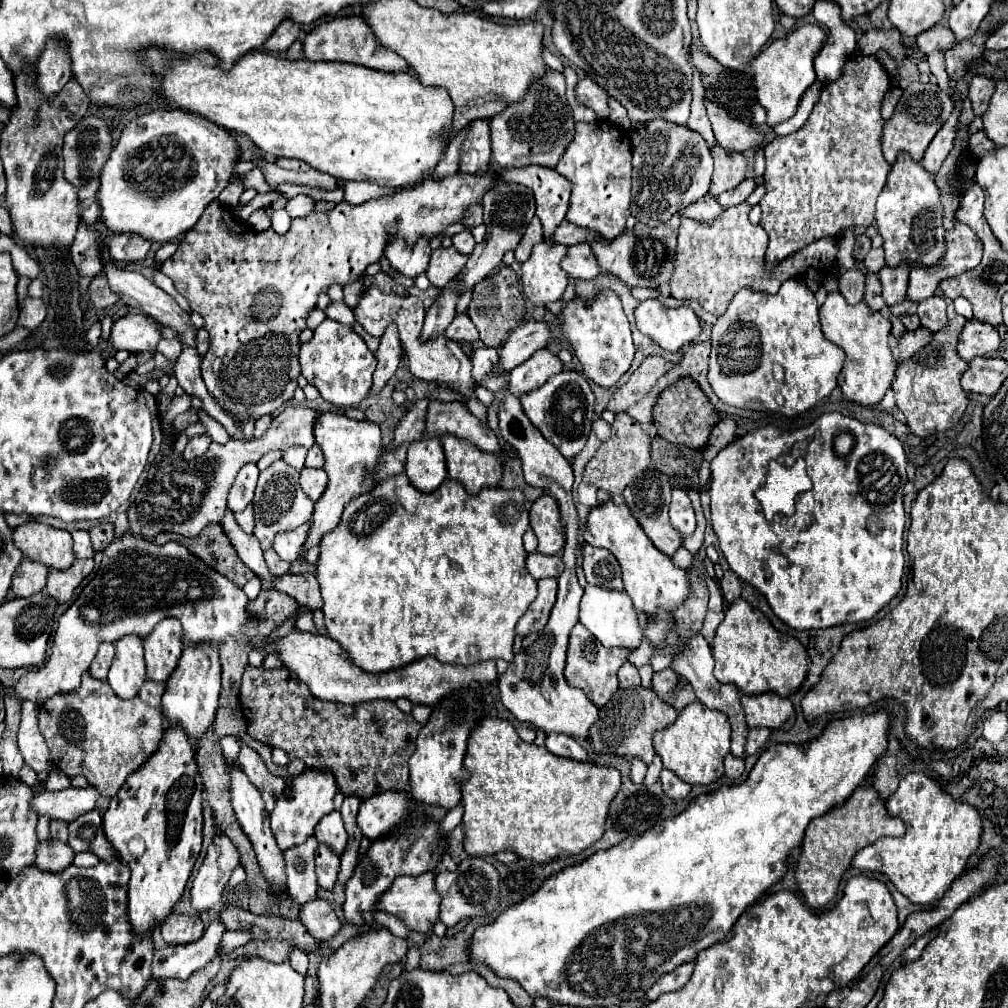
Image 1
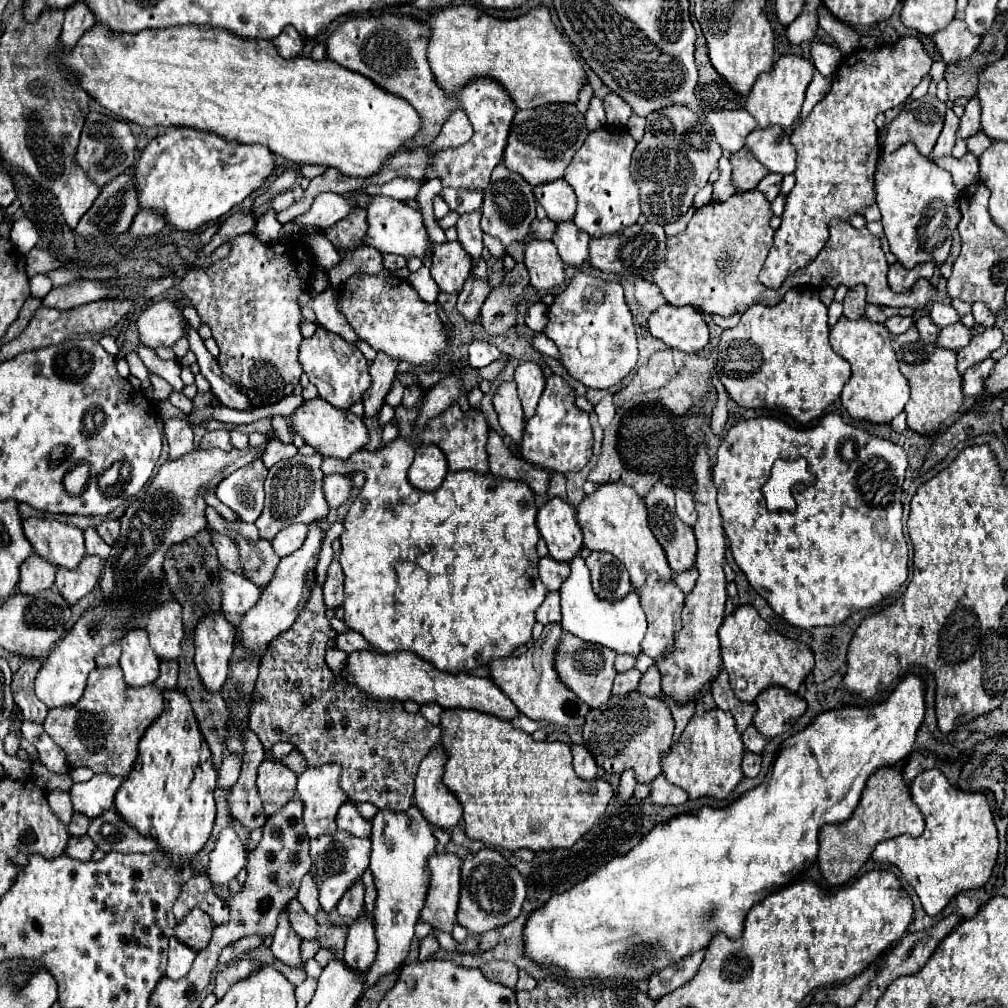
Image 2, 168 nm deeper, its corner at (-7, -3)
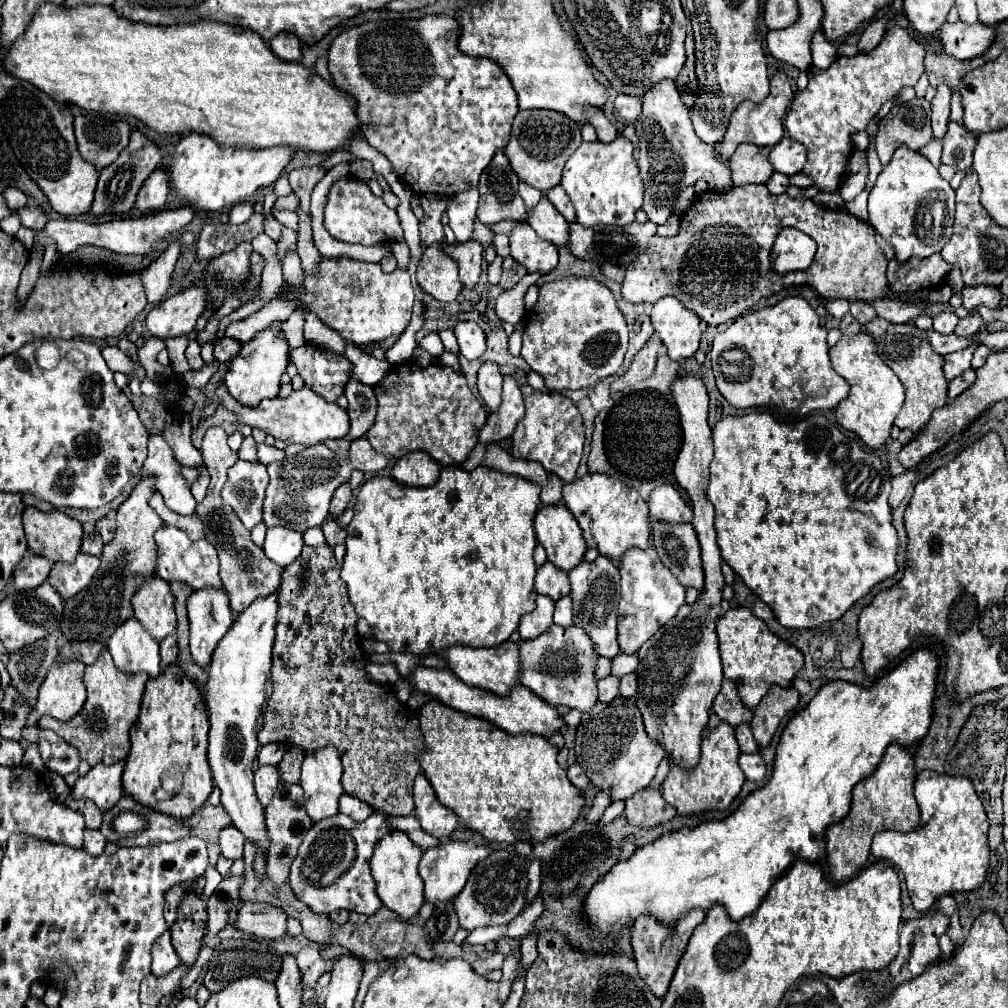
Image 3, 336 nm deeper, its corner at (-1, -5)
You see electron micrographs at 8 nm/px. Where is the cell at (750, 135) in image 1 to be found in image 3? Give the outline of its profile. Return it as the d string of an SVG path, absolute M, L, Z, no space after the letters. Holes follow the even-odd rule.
M784 135L782 141L770 149L770 163L778 173L798 175L806 163L806 147Z

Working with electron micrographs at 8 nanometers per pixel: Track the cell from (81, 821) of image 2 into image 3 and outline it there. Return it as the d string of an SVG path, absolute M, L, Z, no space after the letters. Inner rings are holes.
M86 799L76 803L80 803L80 813L86 819L86 829L98 829L102 825L102 811L92 801L86 801Z

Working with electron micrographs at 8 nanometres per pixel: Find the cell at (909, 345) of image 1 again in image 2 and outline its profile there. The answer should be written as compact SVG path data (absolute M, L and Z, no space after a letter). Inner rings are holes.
M960 321L954 323L954 325L948 325L944 329L940 329L938 333L938 339L936 339L936 345L938 347L944 347L944 349L954 349L958 351L960 347L968 345L970 341L970 329L964 327Z

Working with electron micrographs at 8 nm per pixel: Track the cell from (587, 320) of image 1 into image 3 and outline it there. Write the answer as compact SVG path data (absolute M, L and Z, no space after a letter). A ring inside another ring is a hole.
M562 277L540 285L538 301L524 325L522 357L542 375L548 391L594 387L620 369L628 347L628 327L614 295L594 279Z

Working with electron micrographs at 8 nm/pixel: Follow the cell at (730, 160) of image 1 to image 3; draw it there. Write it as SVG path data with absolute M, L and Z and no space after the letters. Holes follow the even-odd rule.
M748 143L740 145L728 161L728 165L732 167L734 185L766 183L774 175L774 167L772 163L768 163L768 151L770 147L758 147Z

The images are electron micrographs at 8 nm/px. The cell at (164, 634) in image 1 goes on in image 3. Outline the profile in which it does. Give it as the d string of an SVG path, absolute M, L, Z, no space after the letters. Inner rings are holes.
M156 573L146 575L142 585L132 597L134 617L150 631L150 635L162 641L176 629L174 597L170 585Z

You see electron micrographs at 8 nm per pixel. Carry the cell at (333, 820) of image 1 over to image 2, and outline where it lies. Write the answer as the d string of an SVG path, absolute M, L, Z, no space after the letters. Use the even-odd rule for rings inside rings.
M346 801L336 817L338 831L348 831L354 833L354 837L368 837L370 835L370 821L362 819L360 813L356 811L352 801Z

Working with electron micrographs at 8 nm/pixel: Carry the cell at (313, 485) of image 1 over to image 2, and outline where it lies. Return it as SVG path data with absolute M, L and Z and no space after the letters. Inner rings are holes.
M326 475L322 479L322 491L332 509L340 507L344 501L348 501L352 493L352 481L346 475Z

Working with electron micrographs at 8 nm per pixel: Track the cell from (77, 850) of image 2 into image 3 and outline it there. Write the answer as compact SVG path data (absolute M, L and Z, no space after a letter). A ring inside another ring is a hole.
M86 831L84 833L84 849L90 851L92 855L100 855L104 853L104 847L106 847L106 839L100 831Z

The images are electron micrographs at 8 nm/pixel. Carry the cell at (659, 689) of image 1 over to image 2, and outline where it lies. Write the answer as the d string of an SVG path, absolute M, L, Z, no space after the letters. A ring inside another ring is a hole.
M652 665L640 679L640 685L638 685L638 691L648 695L648 697L656 697L656 699L662 699L662 675L658 671L656 665Z

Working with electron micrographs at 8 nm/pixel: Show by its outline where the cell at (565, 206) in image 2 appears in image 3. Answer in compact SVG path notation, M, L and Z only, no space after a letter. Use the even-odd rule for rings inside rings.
M556 185L556 187L550 189L550 191L546 191L546 197L548 197L548 201L564 215L564 219L566 219L568 223L572 223L572 221L576 219L574 205L572 205L570 197L566 195L566 191L564 191L560 185Z

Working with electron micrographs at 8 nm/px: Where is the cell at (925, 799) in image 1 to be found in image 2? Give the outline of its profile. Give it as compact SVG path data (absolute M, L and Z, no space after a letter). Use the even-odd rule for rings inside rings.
M938 769L920 773L910 785L910 795L924 815L924 833L920 837L900 835L882 841L872 851L872 859L898 867L916 891L924 911L934 917L954 895L988 881L998 855L998 835L986 797L952 787Z

